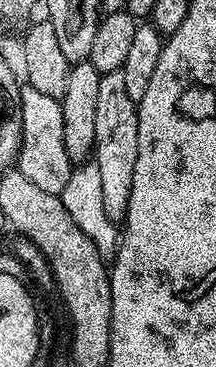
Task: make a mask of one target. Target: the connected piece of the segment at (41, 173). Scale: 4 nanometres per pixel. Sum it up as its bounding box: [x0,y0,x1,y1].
[16,86,76,196]

